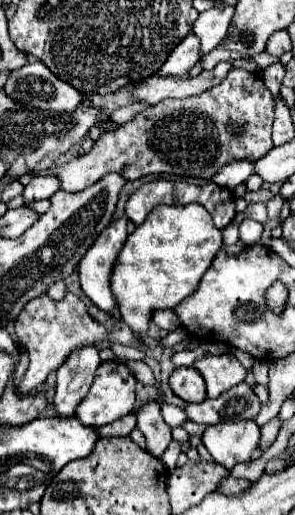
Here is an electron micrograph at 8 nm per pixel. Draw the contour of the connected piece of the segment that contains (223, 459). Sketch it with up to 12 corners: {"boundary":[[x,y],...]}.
{"boundary":[[254,421],[208,427],[202,443],[216,463],[246,463],[260,443]]}

